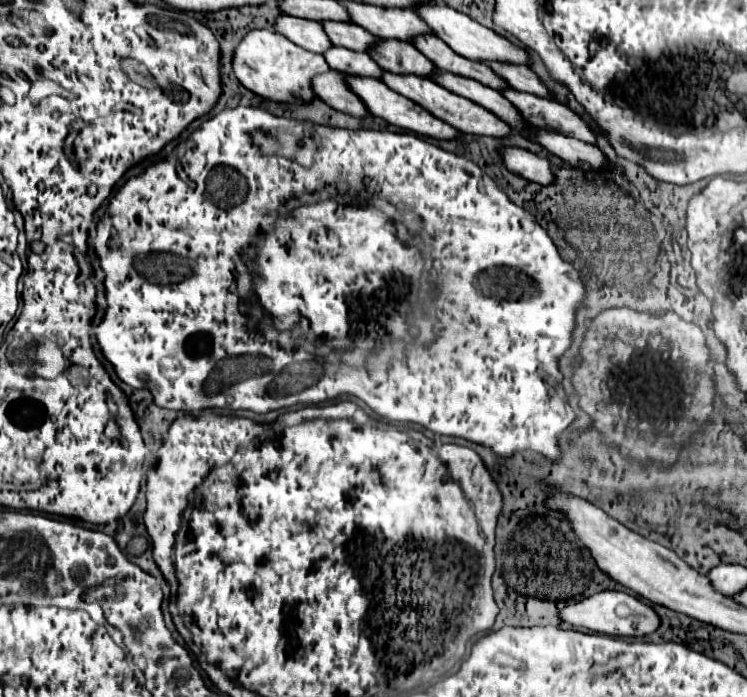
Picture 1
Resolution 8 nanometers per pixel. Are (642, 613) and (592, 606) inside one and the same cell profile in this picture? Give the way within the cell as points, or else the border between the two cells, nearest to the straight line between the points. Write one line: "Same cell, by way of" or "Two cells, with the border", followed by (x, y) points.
Same cell, by way of (624, 600), (613, 602)

